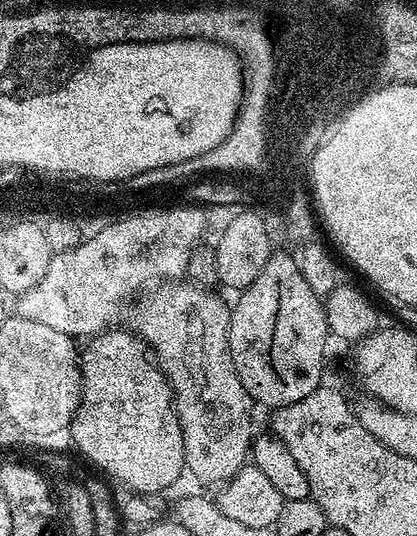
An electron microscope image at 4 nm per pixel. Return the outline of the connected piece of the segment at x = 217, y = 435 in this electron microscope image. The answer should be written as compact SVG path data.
M176 281L173 282L171 285L164 285L164 287L160 291L160 295L152 295L149 297L148 300L144 303L144 308L140 311L140 316L136 319L136 327L135 330L138 332L141 340L146 344L149 352L154 356L154 362L157 367L159 367L161 373L168 378L169 385L172 386L172 393L176 400L176 412L178 413L178 421L180 422L180 428L182 429L182 441L184 442L184 465L187 471L187 474L190 476L193 475L194 478L197 479L200 483L216 483L215 485L223 485L228 482L229 479L232 479L236 476L237 473L240 472L240 468L245 466L246 460L249 458L250 452L252 450L252 441L254 438L254 432L252 432L252 407L254 408L254 401L250 397L250 393L246 393L246 389L242 385L242 381L238 377L238 373L234 369L234 365L232 364L232 358L230 357L230 341L228 340L228 330L230 329L230 317L232 316L229 304L226 302L223 303L222 300L219 299L218 296L215 295L215 290L212 289L205 289L191 281Z

